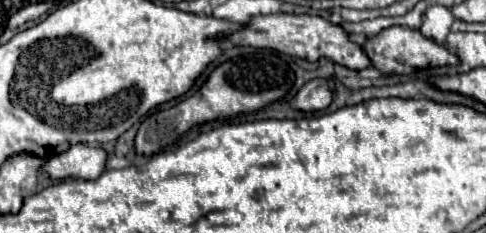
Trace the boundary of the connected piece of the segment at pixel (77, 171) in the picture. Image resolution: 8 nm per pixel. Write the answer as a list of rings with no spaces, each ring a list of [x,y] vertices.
[[[75,144],[67,152],[47,158],[43,162],[41,172],[45,172],[53,180],[81,178],[95,180],[105,170],[107,154],[101,148],[91,148],[87,144]]]

